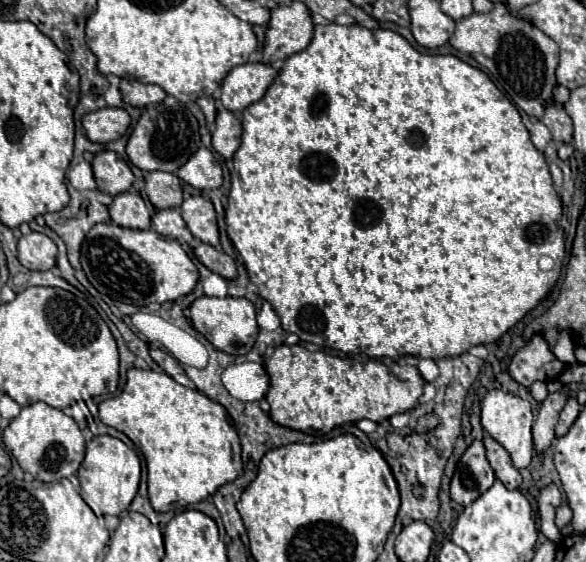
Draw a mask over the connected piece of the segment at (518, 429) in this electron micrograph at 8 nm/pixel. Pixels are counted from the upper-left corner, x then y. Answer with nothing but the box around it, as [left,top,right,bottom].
[481,389,535,469]

